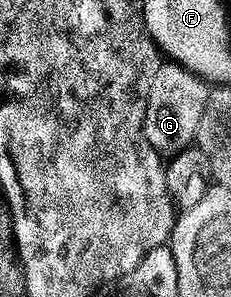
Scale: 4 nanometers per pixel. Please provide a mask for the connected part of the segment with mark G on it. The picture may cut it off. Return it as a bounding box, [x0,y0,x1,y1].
[143,61,208,156]

